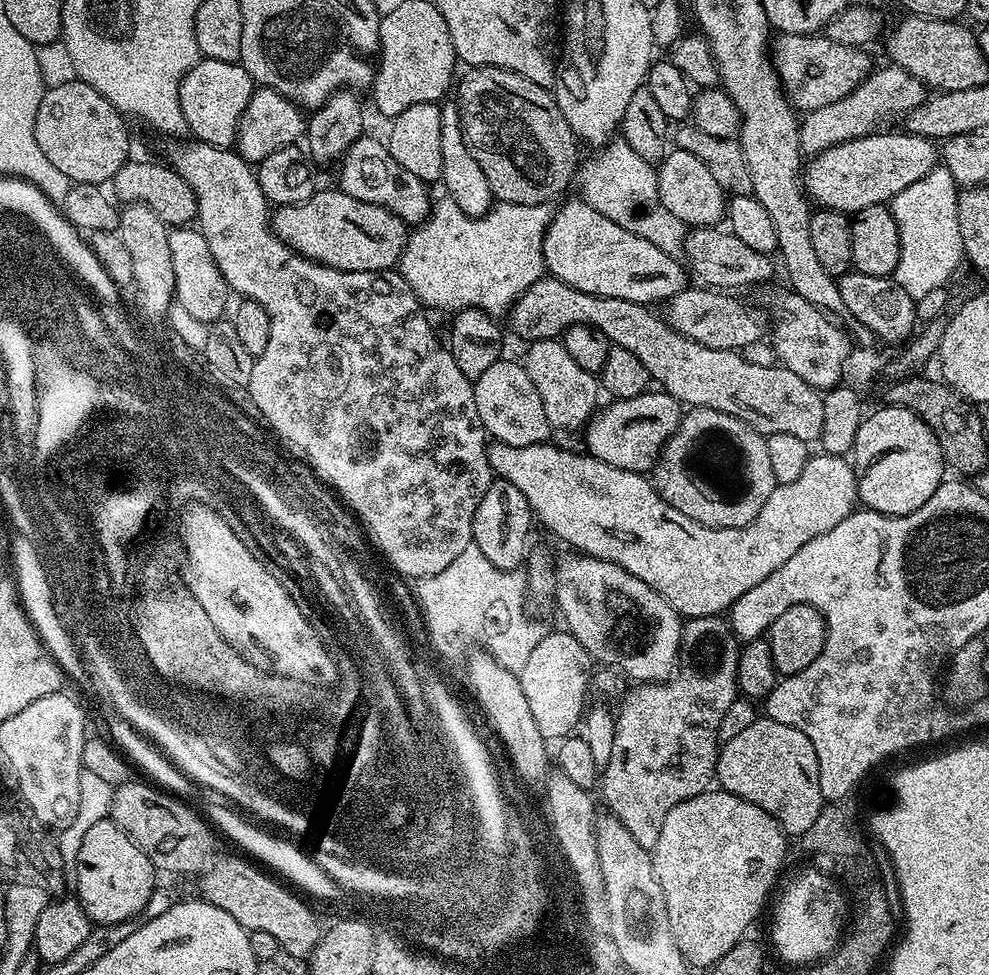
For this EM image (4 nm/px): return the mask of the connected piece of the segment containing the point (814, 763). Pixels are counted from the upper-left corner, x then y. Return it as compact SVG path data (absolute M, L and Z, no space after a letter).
M757 718L746 730L719 745L715 779L718 784L720 780L719 787L723 791L746 802L754 802L754 806L766 810L766 814L774 817L792 838L798 838L806 830L810 830L810 826L826 805L818 782L818 754L814 754L810 738L806 738L806 734L802 734L802 730L794 726L786 726L769 718Z

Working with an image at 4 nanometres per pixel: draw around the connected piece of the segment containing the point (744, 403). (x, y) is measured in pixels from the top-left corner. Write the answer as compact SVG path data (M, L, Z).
M548 274L544 279L534 282L534 286L530 286L521 294L519 301L510 309L510 317L512 316L513 330L524 339L524 342L554 340L567 328L588 324L603 334L608 339L609 345L630 350L642 362L642 366L646 366L649 377L655 383L657 380L660 383L657 385L680 401L681 405L722 410L722 414L730 414L746 422L765 437L774 434L794 434L794 438L802 438L809 442L819 441L822 434L824 397L817 388L810 386L810 382L798 378L794 370L783 366L758 366L757 363L748 362L739 351L710 349L709 346L700 345L673 330L666 319L659 315L656 317L652 312L655 311L649 305L626 302L626 298L591 296L582 290L574 290L570 285Z

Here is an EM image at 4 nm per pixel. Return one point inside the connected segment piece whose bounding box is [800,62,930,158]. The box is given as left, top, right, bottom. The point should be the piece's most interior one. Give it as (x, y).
(887, 92)

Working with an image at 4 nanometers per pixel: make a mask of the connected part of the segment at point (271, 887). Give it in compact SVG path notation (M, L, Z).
M239 855L236 856L228 856L216 865L213 863L203 873L205 876L200 884L199 895L207 904L226 910L226 914L230 914L230 918L248 929L249 933L274 934L285 953L288 951L292 956L311 957L322 935L319 918L299 900L301 897L291 887L285 886L275 875Z

